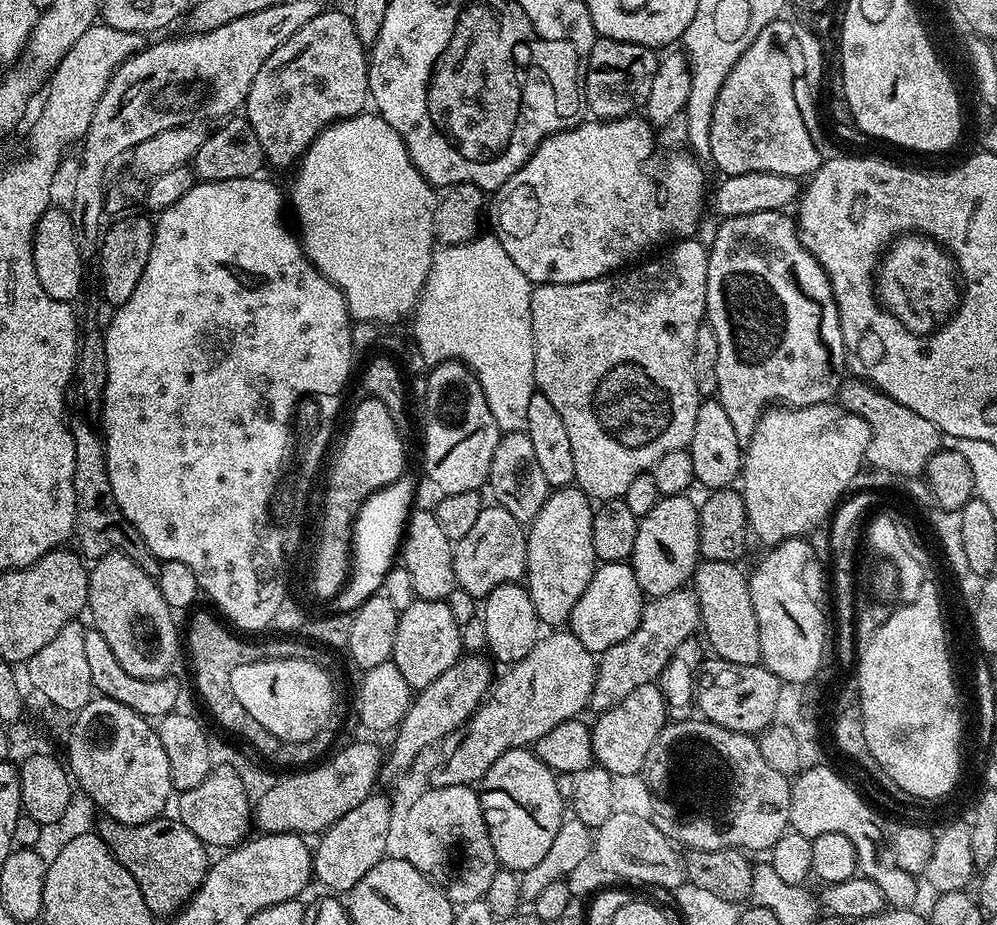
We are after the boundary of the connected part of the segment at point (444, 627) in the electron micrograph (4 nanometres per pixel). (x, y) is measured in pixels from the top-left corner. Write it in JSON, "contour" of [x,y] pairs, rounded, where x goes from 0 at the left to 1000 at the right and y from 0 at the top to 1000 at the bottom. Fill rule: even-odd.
{"contour":[[[416,649],[399,663],[399,677],[395,685],[393,715],[403,724],[403,733],[415,746],[431,742],[435,733],[447,729],[463,708],[462,676],[455,672],[448,649]]]}

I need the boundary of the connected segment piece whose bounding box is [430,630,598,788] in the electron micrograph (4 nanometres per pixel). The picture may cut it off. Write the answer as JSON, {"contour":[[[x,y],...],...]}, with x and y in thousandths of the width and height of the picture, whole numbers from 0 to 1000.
{"contour":[[[554,681],[551,685],[543,686],[539,692],[536,703],[528,707],[518,718],[509,723],[506,732],[498,734],[492,741],[491,747],[485,754],[485,758],[477,764],[477,771],[471,775],[459,789],[455,789],[440,805],[441,823],[433,835],[432,851],[442,852],[443,850],[463,850],[464,848],[476,849],[508,815],[508,811],[517,809],[529,809],[537,805],[544,794],[556,789],[563,781],[579,777],[585,765],[591,764],[598,736],[599,710],[572,681]]]}

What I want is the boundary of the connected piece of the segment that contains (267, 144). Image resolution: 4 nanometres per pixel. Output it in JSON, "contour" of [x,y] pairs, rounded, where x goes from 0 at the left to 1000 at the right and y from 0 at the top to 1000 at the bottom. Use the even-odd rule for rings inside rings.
{"contour":[[[327,11],[323,15],[319,15],[319,19],[307,24],[307,28],[303,28],[294,39],[287,41],[287,45],[283,45],[283,50],[279,50],[279,54],[275,54],[275,58],[271,58],[271,63],[267,63],[267,67],[263,67],[263,76],[259,76],[259,80],[256,82],[255,89],[249,98],[249,105],[247,105],[243,114],[244,124],[251,132],[251,136],[255,136],[255,145],[259,145],[259,154],[263,154],[266,174],[268,174],[270,178],[274,177],[277,182],[291,181],[290,183],[292,183],[294,178],[300,174],[301,170],[305,168],[305,163],[315,154],[315,149],[319,149],[319,145],[323,145],[323,141],[327,141],[333,134],[338,134],[340,130],[346,130],[352,125],[359,125],[370,116],[370,57],[367,55],[367,50],[363,45],[363,41],[359,41],[359,32],[355,30],[355,24],[353,23],[352,16],[350,16],[348,12],[333,12],[334,11]]]}

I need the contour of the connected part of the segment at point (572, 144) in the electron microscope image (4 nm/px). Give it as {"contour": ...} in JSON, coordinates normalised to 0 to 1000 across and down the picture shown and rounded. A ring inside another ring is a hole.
{"contour":[[[642,123],[619,130],[587,129],[576,138],[549,147],[530,174],[492,209],[487,225],[488,241],[493,241],[492,254],[504,262],[504,270],[512,275],[516,288],[535,308],[576,307],[612,299],[661,264],[699,254],[698,245],[706,229],[703,174],[689,163],[671,173],[657,173],[654,168],[658,164],[658,147],[654,143],[655,135]]]}

